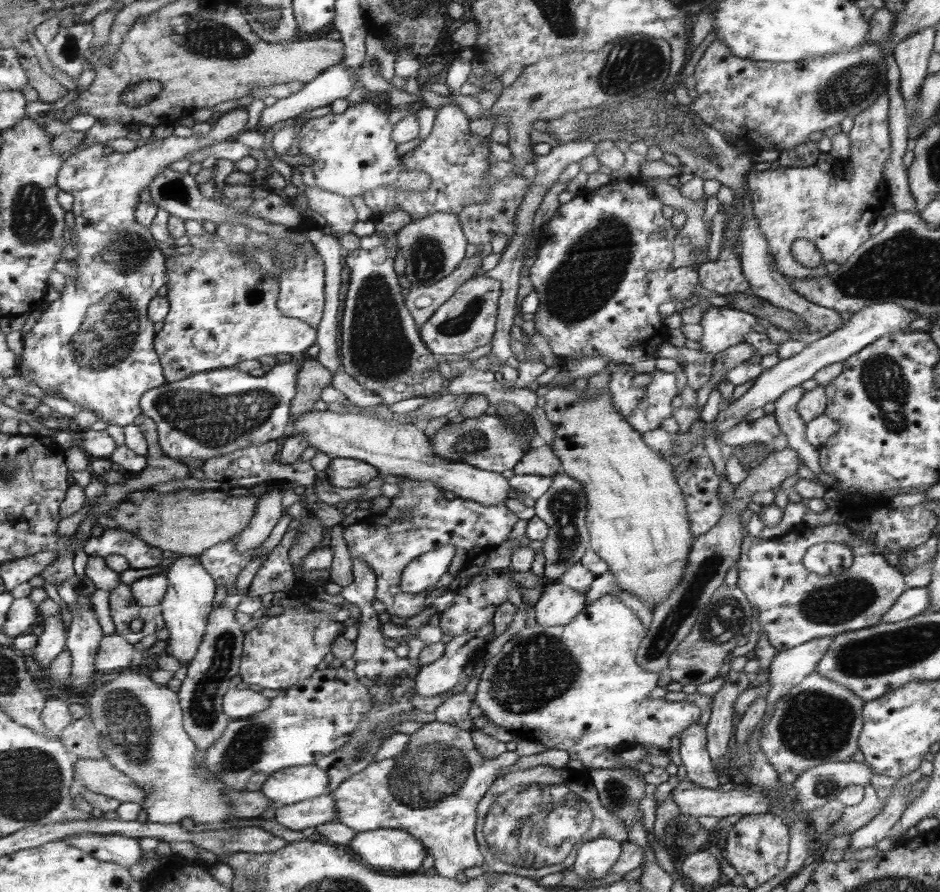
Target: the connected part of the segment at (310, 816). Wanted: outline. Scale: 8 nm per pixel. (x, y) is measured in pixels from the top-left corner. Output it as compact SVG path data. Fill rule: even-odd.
M327 792L312 800L276 806L275 817L282 826L302 831L310 826L334 821L337 812L331 793Z

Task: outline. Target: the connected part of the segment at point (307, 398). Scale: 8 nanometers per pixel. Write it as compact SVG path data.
M305 357L298 374L297 394L292 400L292 422L306 411L315 409L323 388L331 385L333 372L322 366L316 358Z

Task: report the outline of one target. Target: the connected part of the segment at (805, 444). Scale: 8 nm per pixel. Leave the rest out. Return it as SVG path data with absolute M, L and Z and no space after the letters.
M795 386L794 389L777 398L773 402L776 406L774 406L772 419L780 427L783 438L787 439L787 446L799 454L799 458L814 474L820 474L823 468L819 463L819 447L807 439L807 424L796 412L797 402L805 392L806 390L801 386Z

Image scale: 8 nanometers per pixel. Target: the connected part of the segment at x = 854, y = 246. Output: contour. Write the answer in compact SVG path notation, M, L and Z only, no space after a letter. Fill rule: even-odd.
M882 93L868 109L853 117L854 128L849 133L851 140L850 155L846 160L839 160L830 174L822 172L816 165L807 168L786 168L779 166L776 170L758 172L752 169L747 173L746 183L752 200L754 218L759 220L762 234L768 241L770 254L776 259L776 268L786 278L826 278L829 272L825 265L828 262L845 264L854 253L860 251L861 246L869 240L870 223L880 217L880 212L890 206L889 193L884 181L884 164L890 158L890 131L888 131L889 96ZM852 164L852 176L849 177L845 168ZM798 238L810 240L816 250L822 254L822 264L816 268L806 268L794 259L790 247Z

